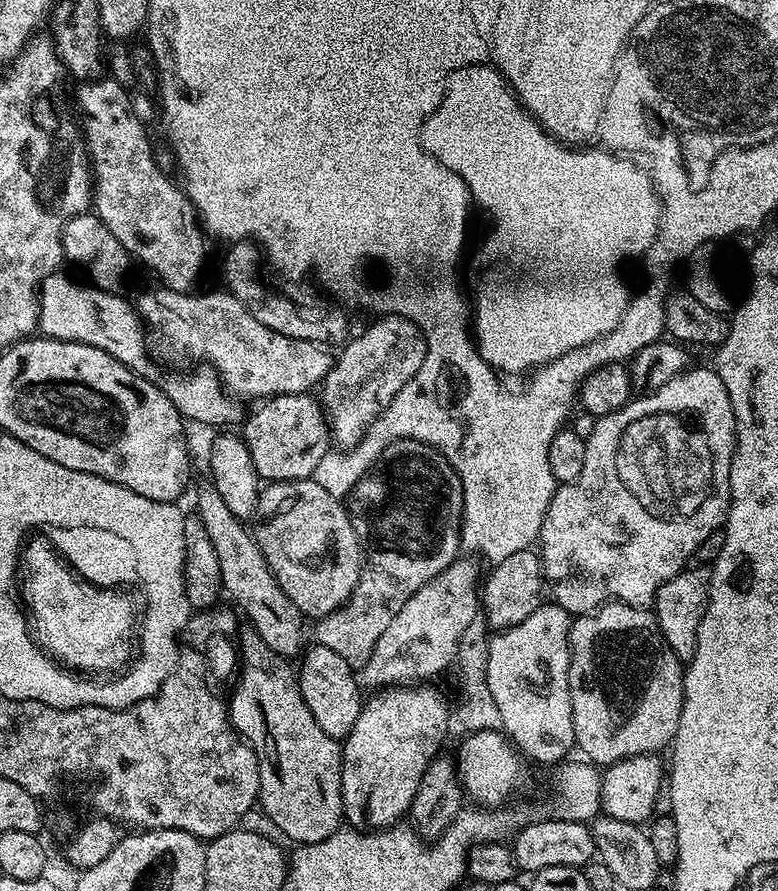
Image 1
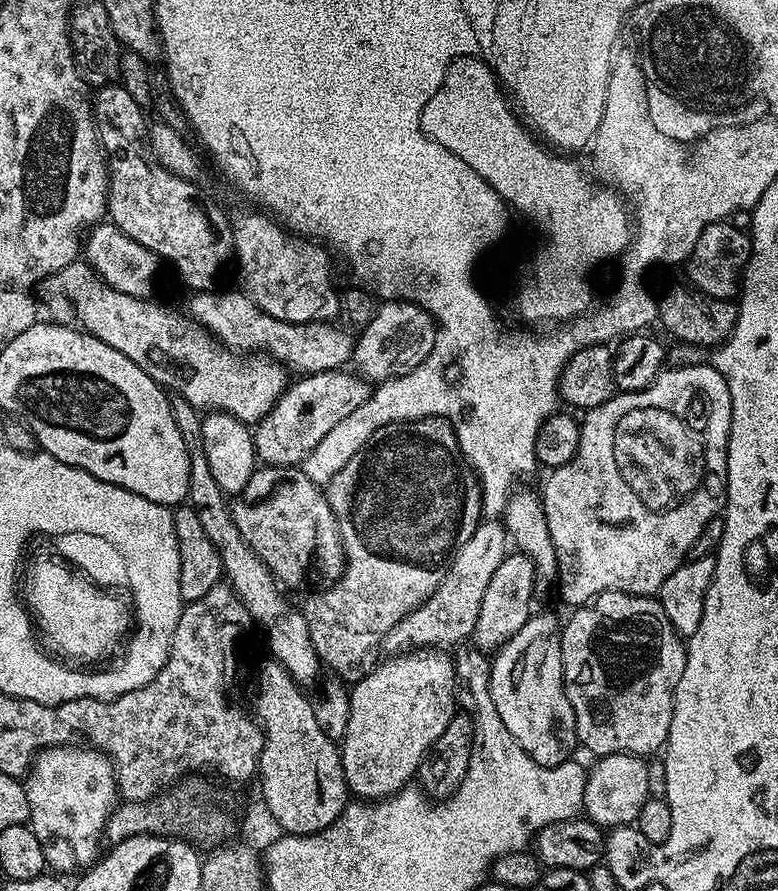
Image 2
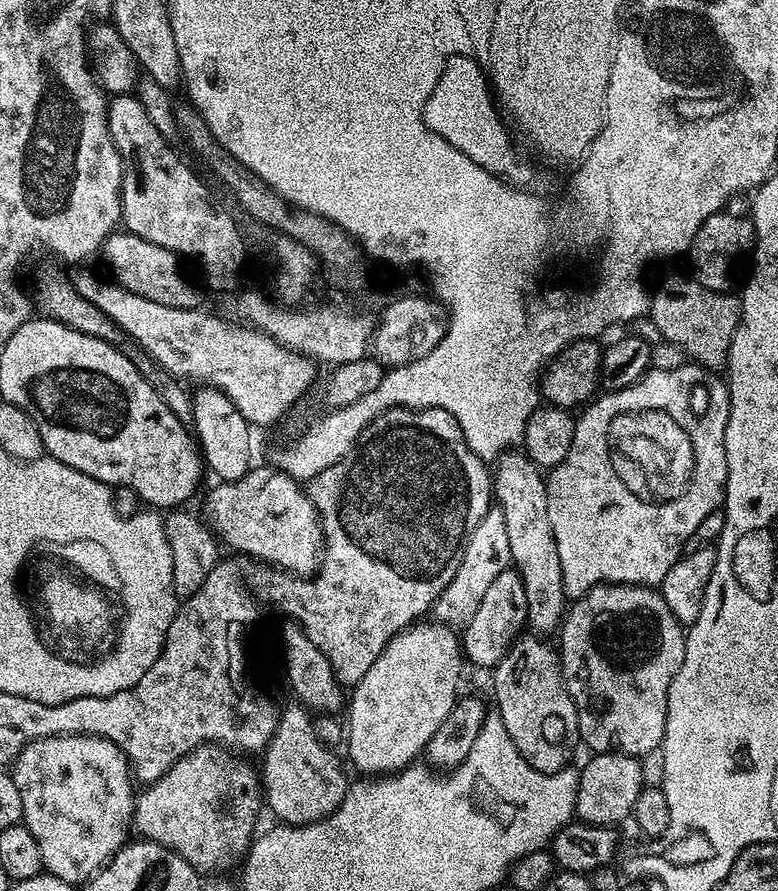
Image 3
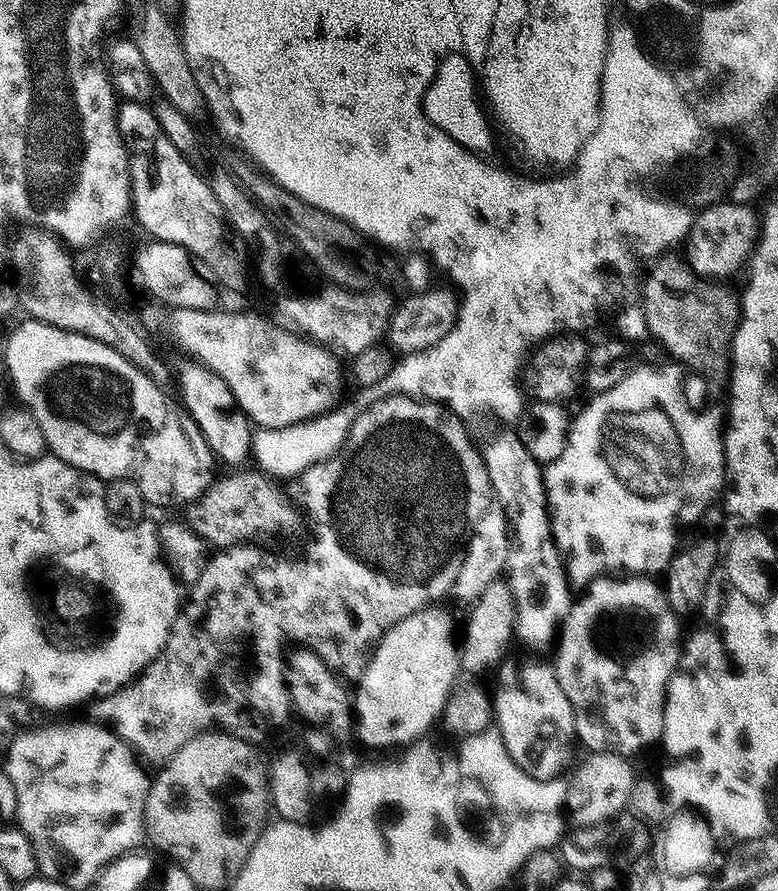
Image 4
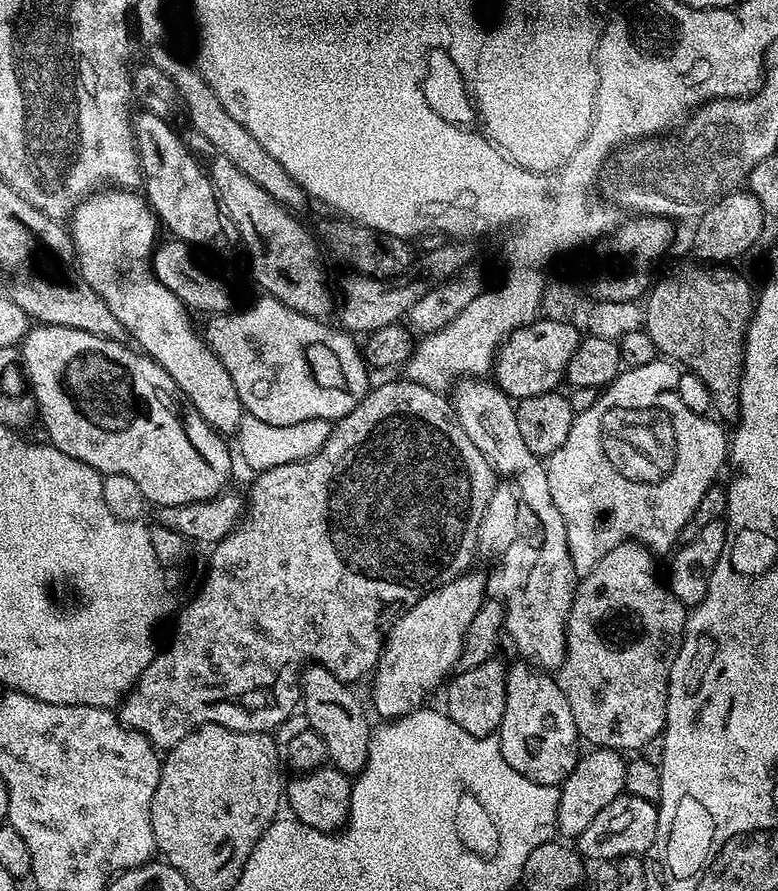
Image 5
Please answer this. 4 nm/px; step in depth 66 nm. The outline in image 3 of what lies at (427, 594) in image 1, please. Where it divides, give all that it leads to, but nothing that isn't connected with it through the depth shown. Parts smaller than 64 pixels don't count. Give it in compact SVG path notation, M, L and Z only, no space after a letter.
M489 510L487 514L475 521L462 549L459 566L454 578L447 584L446 590L437 598L432 607L432 614L439 623L451 628L465 628L471 624L477 614L478 606L483 604L487 587L511 565L509 534L506 533L505 518L498 510Z

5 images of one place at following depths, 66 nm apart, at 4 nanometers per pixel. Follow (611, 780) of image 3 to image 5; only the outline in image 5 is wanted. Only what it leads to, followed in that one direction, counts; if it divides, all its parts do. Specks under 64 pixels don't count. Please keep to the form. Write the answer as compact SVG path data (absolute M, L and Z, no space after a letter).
M596 748L579 757L574 770L559 785L560 797L558 798L558 814L556 826L559 835L564 838L575 838L598 818L598 813L618 798L624 792L624 765L625 757L619 751L610 748Z

